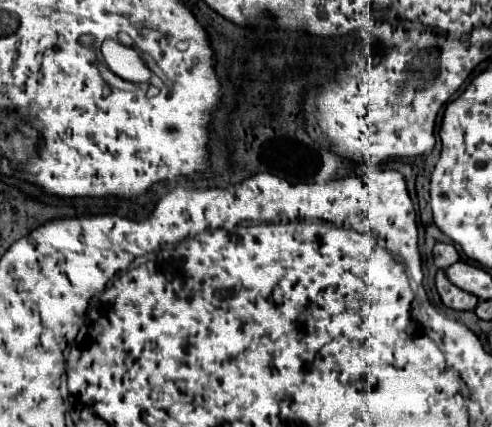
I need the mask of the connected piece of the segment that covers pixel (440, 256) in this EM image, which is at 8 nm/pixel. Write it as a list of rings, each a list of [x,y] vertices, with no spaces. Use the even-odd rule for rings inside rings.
[[[437,243],[433,249],[433,255],[435,255],[435,265],[441,269],[447,269],[455,261],[459,261],[459,251],[451,243]]]

